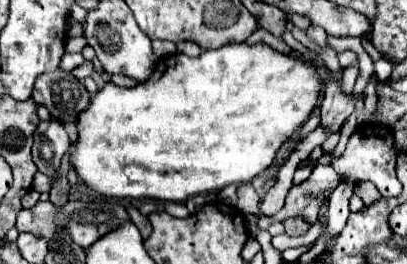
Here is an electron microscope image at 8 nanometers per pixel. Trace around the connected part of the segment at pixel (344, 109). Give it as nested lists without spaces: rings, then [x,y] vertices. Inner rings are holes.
[[[330,78],[324,88],[324,100],[320,104],[320,126],[334,134],[340,130],[342,122],[354,112],[356,100],[362,100],[364,96],[346,96],[340,92],[340,80]]]

